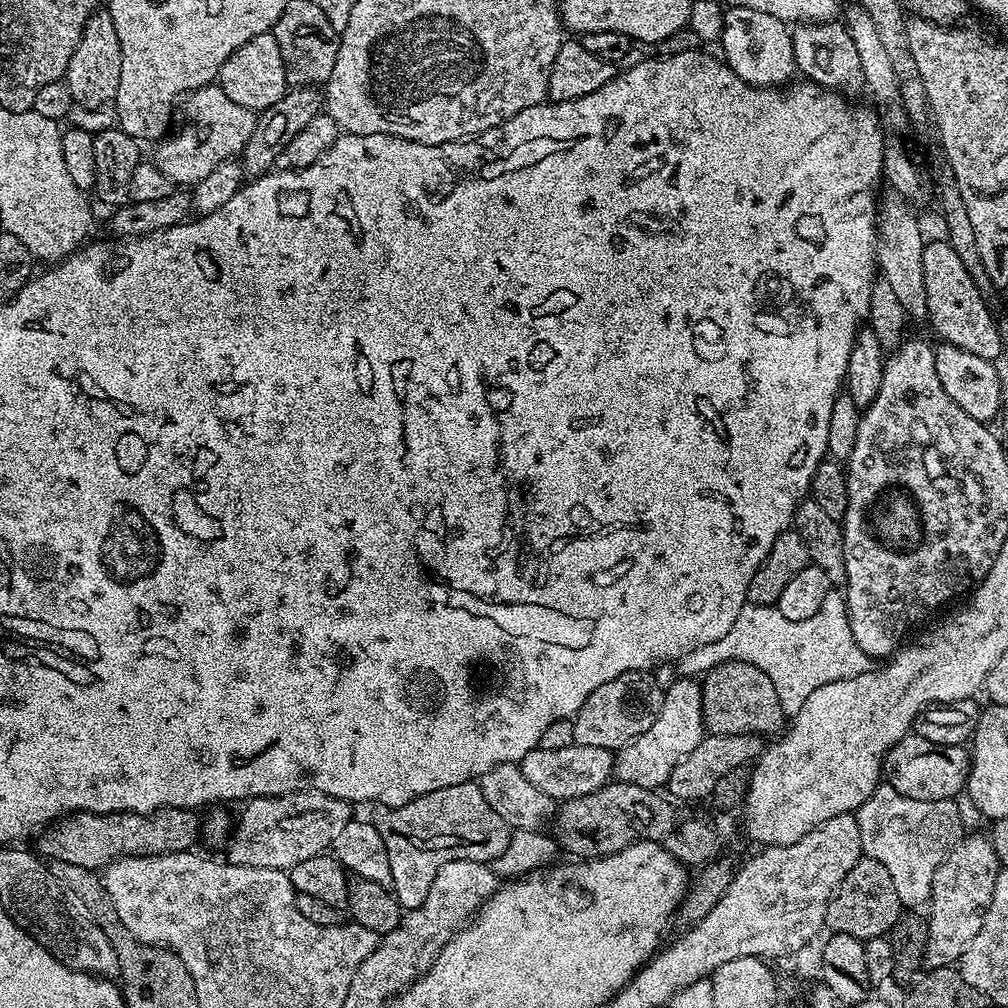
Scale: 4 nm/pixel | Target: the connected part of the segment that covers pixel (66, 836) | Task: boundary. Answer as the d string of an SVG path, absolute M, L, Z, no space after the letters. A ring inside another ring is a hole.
M156 808L153 812L111 812L105 816L100 816L97 812L73 812L45 827L43 831L35 837L35 851L41 857L48 860L57 860L58 862L70 862L70 866L82 866L83 868L91 868L93 870L103 870L112 863L113 860L119 860L126 856L164 856L168 852L187 852L193 847L192 843L198 840L202 832L202 820L195 811L185 810L183 808Z

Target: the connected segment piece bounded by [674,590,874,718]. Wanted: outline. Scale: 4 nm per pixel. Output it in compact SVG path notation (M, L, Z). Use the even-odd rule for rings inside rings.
M840 590L828 592L826 602L822 602L822 610L814 614L814 618L806 618L802 622L790 622L790 618L782 618L782 614L771 604L747 603L738 618L734 618L734 626L730 626L730 630L726 630L718 642L690 650L690 654L675 661L674 668L680 671L677 673L681 677L700 678L711 668L731 660L758 666L758 670L762 670L762 674L774 682L774 690L778 690L782 710L788 718L802 710L802 702L806 702L806 698L810 698L818 686L854 678L874 666L873 657L867 656L858 642L854 642L848 621L848 607L844 593Z

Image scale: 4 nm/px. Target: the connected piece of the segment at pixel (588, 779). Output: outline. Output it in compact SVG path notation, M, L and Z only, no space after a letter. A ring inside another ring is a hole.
M575 743L562 750L530 750L526 758L519 762L522 774L533 786L538 786L553 802L563 802L570 798L582 798L582 794L594 794L594 790L609 783L614 776L613 749L602 746L582 746Z

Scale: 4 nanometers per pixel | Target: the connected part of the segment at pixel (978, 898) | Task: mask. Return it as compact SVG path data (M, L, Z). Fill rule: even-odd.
M964 834L945 854L944 861L934 872L932 895L926 904L928 937L924 951L925 969L959 965L962 954L966 954L966 946L970 946L978 930L982 930L984 915L992 901L994 882L1001 867L998 854L987 835Z

